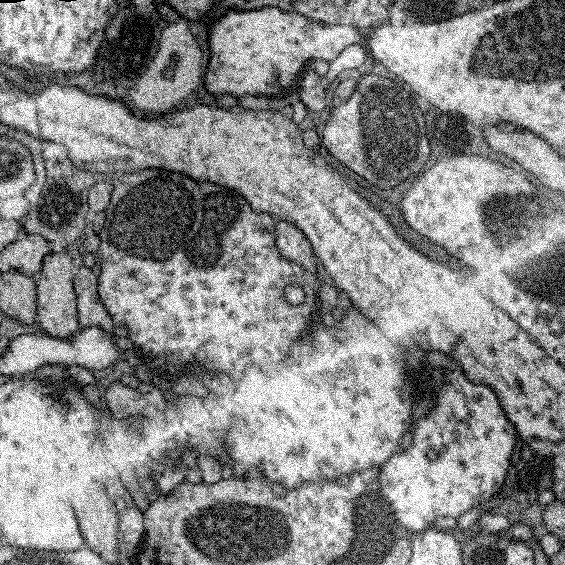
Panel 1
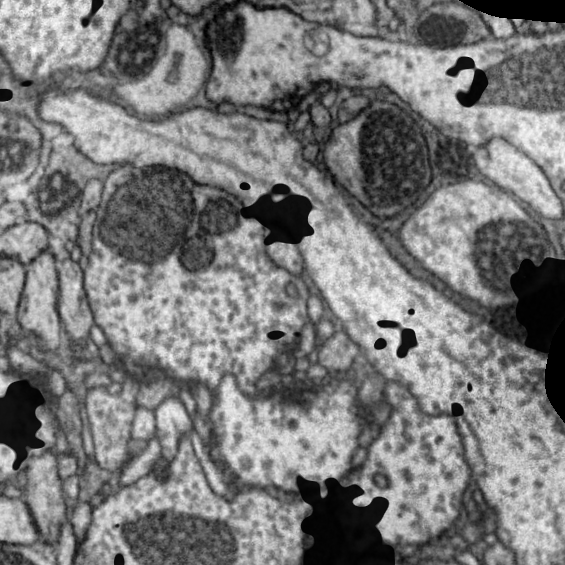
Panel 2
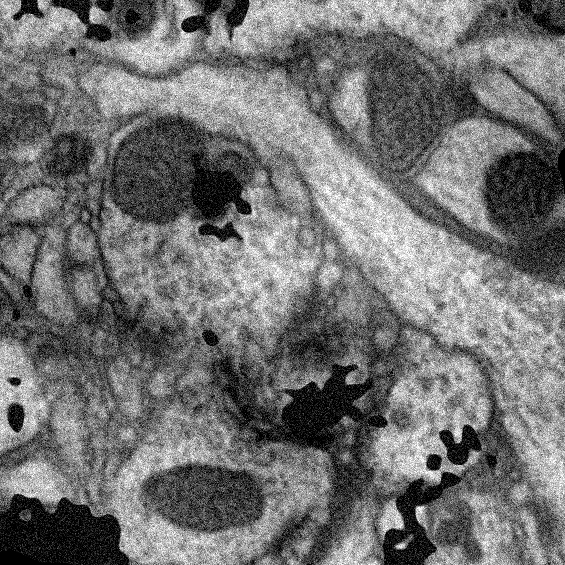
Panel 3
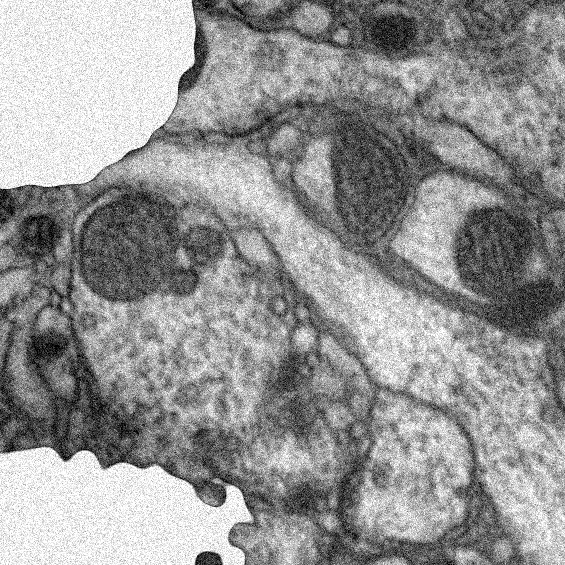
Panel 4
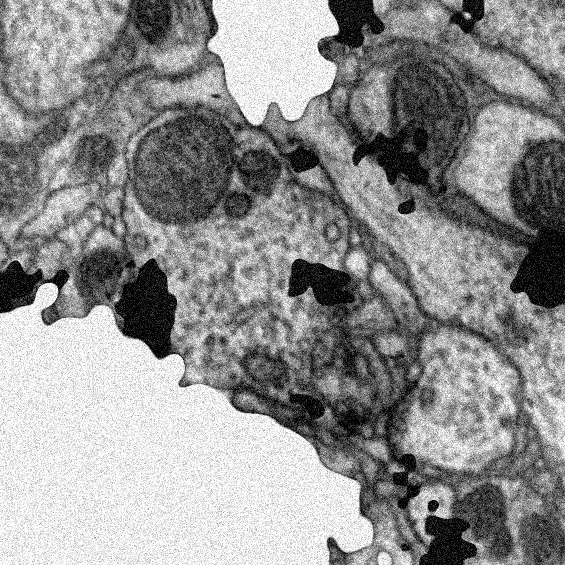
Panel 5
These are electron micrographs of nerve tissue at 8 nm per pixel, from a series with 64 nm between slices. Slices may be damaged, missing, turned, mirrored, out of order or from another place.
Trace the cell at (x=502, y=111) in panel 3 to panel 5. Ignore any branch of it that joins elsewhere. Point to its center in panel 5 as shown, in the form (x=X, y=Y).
(x=433, y=24)

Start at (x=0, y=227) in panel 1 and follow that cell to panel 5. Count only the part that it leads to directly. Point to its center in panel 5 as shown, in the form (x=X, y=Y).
(x=65, y=176)

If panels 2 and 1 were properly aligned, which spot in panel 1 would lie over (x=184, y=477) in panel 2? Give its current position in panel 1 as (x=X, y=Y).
(x=232, y=467)

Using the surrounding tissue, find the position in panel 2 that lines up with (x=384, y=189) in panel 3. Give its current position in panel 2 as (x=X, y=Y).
(x=375, y=246)

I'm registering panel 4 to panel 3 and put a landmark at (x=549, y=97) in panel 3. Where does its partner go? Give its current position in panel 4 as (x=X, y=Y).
(x=510, y=151)

